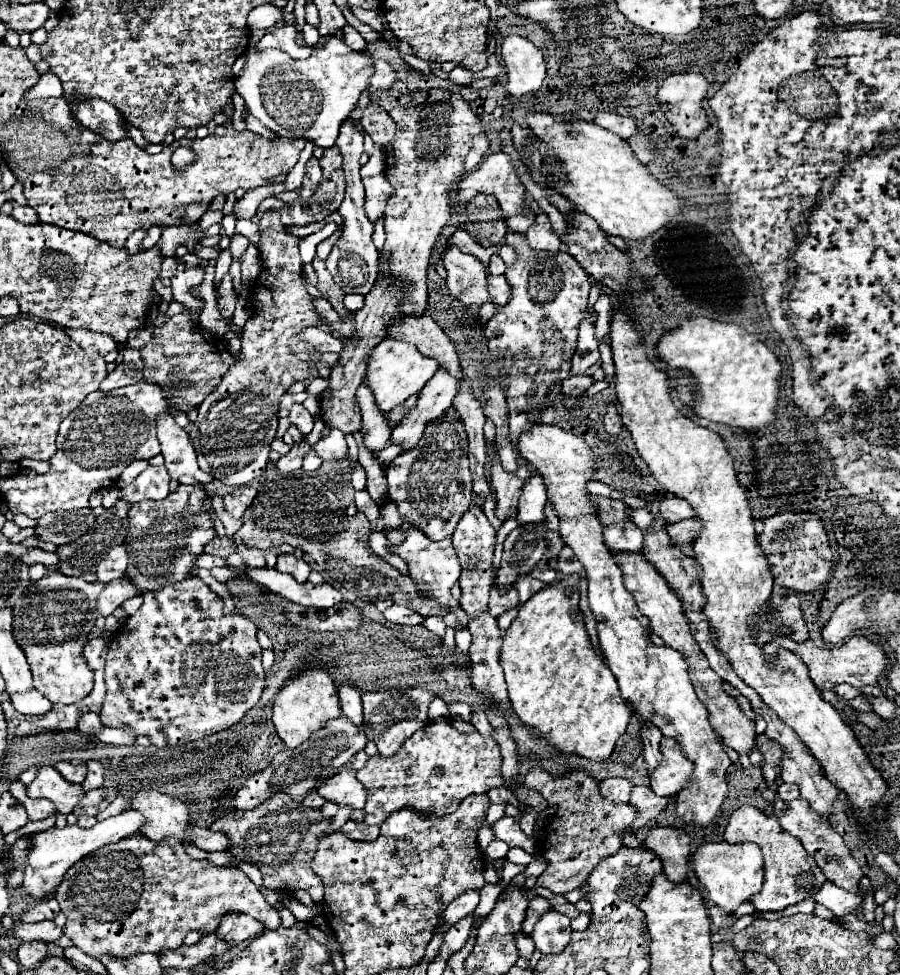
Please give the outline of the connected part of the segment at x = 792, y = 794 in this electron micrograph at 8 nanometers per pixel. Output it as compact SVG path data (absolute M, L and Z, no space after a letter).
M783 783L778 787L777 794L782 800L790 801L798 798L800 791L795 784Z

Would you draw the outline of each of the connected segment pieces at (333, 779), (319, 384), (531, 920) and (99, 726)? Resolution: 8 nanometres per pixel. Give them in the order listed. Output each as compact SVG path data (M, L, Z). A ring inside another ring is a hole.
M344 766L338 774L326 778L318 786L318 794L326 800L338 802L340 806L350 804L352 808L364 808L366 802L364 786L360 786L360 782L356 780L356 770L350 766Z
M316 376L316 378L308 384L306 392L308 392L310 396L320 396L320 394L326 390L326 386L328 386L328 378L320 378L320 376Z
M536 896L534 900L530 900L528 912L526 912L526 920L524 920L524 926L522 926L524 934L532 934L536 922L538 922L550 908L552 908L550 902L548 902L546 898L542 898L542 896Z
M84 714L82 720L80 720L80 724L78 724L78 730L84 732L84 734L96 736L96 734L100 734L104 730L104 724L100 722L98 714Z

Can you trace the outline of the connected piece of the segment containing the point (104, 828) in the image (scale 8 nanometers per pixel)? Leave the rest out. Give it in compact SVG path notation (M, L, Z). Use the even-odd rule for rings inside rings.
M124 810L116 816L110 816L106 820L96 822L92 828L80 828L78 824L66 826L66 828L54 826L50 830L34 834L32 836L32 850L28 854L28 864L24 868L24 884L22 886L24 886L26 894L30 894L36 900L50 896L54 892L54 888L62 882L62 876L66 874L66 870L74 862L78 862L88 852L94 852L106 844L120 842L122 838L140 832L140 826L144 826L144 816L136 814L134 810Z

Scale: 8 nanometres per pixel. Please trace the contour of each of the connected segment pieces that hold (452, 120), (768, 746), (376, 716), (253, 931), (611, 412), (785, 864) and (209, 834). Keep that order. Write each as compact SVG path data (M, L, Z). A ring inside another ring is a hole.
M450 92L446 100L440 100L436 104L424 104L414 108L396 106L388 112L396 126L398 134L394 142L390 144L386 152L386 178L394 186L394 204L386 206L384 214L384 228L386 228L386 244L380 252L378 260L378 278L374 288L366 294L366 304L356 314L356 334L350 336L350 342L346 344L344 352L340 354L338 364L330 372L330 386L332 390L330 398L322 394L322 418L330 422L334 428L342 430L344 434L360 430L360 410L354 404L354 392L360 386L364 374L366 374L366 360L368 354L374 350L376 344L380 344L386 338L386 322L392 316L420 316L426 310L428 304L428 284L426 284L426 268L430 262L432 248L436 240L440 238L442 228L452 218L452 206L450 206L450 192L454 190L454 184L460 182L460 178L480 164L480 160L488 154L488 136L482 128L482 122L478 114L470 108L470 102L466 102L458 92Z
M760 734L756 738L756 744L764 756L762 772L768 784L774 784L776 778L782 774L782 746L776 740L770 740L766 734Z
M410 688L402 692L368 692L362 694L364 704L364 732L366 738L372 740L380 754L390 756L400 750L400 746L410 738L416 730L420 730L428 722L428 706L432 702L434 694L424 688Z
M228 912L224 914L220 926L216 928L218 938L230 942L230 944L240 944L248 938L256 938L258 934L264 934L266 926L262 922L256 922L252 916L240 914L240 912Z
M612 400L606 402L606 414L604 414L602 422L604 422L604 428L606 428L606 432L610 436L616 438L622 432L622 422L620 422L620 414L618 414L616 402L612 402Z
M740 806L732 812L726 824L724 840L734 842L756 842L764 854L764 886L762 890L752 896L752 904L758 912L782 912L786 906L798 904L806 898L814 898L814 894L822 888L826 876L816 866L816 860L802 848L800 840L790 836L774 816L766 816L762 810L754 806Z
M194 826L190 832L188 832L188 840L206 850L206 852L214 852L214 850L228 850L230 848L230 842L228 842L228 836L224 832L214 832L210 828L200 828L200 826Z

